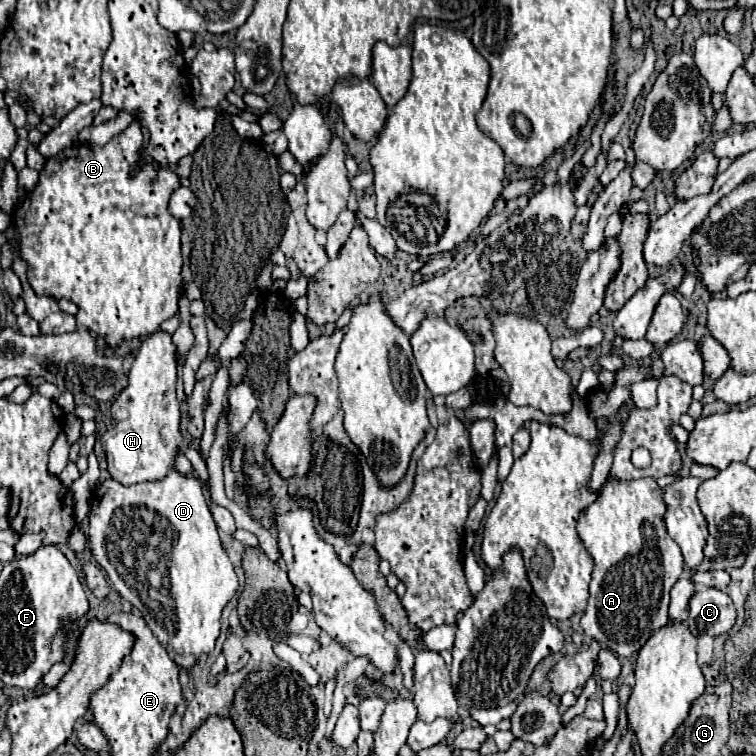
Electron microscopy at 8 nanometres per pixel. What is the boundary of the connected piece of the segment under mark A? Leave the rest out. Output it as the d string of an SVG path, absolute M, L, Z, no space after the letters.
M610 476L600 488L598 498L580 514L578 518L578 536L586 552L594 560L592 580L590 580L590 598L582 616L582 630L592 636L602 648L612 650L618 656L632 656L638 652L654 634L668 624L668 592L678 582L684 572L684 560L678 544L670 540L664 526L666 504L662 500L662 490L654 478L638 480L616 480Z

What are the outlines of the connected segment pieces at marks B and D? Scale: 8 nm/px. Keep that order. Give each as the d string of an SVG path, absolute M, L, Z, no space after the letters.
M132 122L122 134L116 134L104 146L72 144L70 148L62 150L54 158L48 158L44 168L40 170L40 180L38 180L36 188L26 196L24 204L16 210L18 222L22 222L22 226L16 226L20 232L20 256L28 262L28 280L30 280L32 290L38 296L52 296L54 300L60 300L60 298L72 300L78 306L76 322L80 326L84 326L86 330L94 332L96 336L100 336L106 342L106 346L110 346L110 348L118 346L124 340L154 334L164 320L172 318L178 312L178 288L180 288L180 280L182 280L180 270L184 264L184 256L180 250L180 222L168 212L168 200L178 186L180 186L180 180L172 168L160 168L160 166L144 160L142 132L140 132L138 122Z
M174 468L160 482L140 482L122 486L108 478L94 490L88 516L88 546L94 560L106 570L118 594L140 610L148 628L168 650L168 656L184 670L190 670L202 654L214 650L220 634L220 614L238 590L234 566L220 544L216 522L202 492L202 482L194 476L182 476Z

